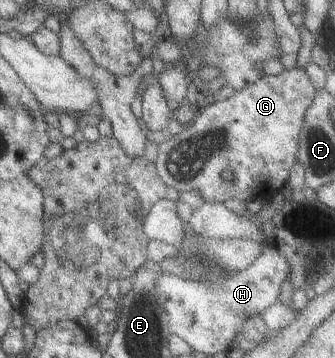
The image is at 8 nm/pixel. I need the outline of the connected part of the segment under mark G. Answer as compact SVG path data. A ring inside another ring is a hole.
M295 67L290 70L284 69L281 74L277 75L267 75L263 72L257 82L245 86L245 88L237 89L233 96L226 100L214 101L208 99L199 102L193 122L184 127L179 134L173 136L167 135L165 142L157 145L157 160L155 160L154 165L156 166L159 178L161 178L167 186L178 190L179 194L195 190L195 192L201 194L205 201L209 202L224 203L229 202L230 199L236 198L241 200L241 202L247 203L254 199L259 199L261 201L271 200L279 190L282 190L286 186L291 168L293 164L295 164L305 111L313 102L315 91L309 76L305 73L305 69Z

